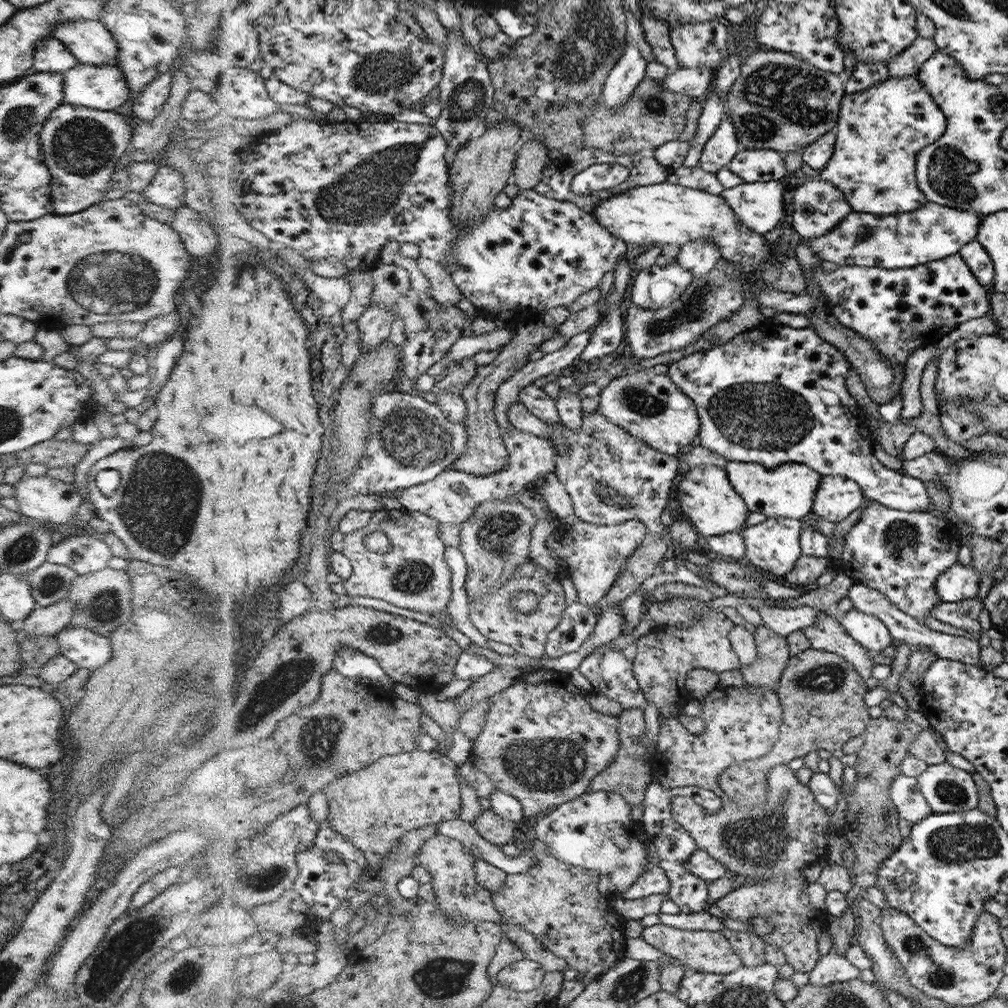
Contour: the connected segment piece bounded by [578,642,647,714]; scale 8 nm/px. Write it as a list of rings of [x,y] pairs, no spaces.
[[[610,643],[598,646],[594,652],[590,653],[590,656],[582,660],[578,670],[592,685],[592,693],[602,694],[602,696],[618,702],[624,711],[628,709],[640,709],[640,712],[644,714],[644,707],[647,706],[646,700],[644,700],[645,694],[640,690],[636,673],[632,670],[632,662],[626,660],[626,656],[622,652],[608,648]]]

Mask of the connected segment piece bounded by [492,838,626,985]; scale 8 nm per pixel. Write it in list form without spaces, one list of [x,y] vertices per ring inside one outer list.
[[[540,839],[533,840],[531,846],[535,865],[523,873],[508,874],[503,887],[492,894],[494,904],[504,921],[516,922],[528,930],[542,944],[545,950],[554,956],[563,958],[568,968],[576,970],[577,980],[585,985],[600,979],[620,958],[623,958],[625,948],[624,926],[626,919],[613,907],[613,902],[600,891],[600,871],[588,870],[584,867],[566,864],[558,860]]]

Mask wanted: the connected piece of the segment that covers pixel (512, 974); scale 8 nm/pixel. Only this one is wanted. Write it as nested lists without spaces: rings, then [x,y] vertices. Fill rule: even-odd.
[[[524,958],[500,972],[500,983],[508,989],[530,992],[541,985],[545,973],[546,969],[540,963]]]

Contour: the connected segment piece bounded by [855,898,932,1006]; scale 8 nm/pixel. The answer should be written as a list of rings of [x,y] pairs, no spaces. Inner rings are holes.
[[[858,898],[855,903],[855,911],[858,916],[860,916],[860,940],[858,944],[863,948],[863,951],[871,959],[872,966],[871,970],[874,973],[874,976],[881,984],[880,989],[883,990],[892,990],[892,992],[899,992],[907,999],[915,1000],[919,1002],[921,1006],[928,1006],[928,1002],[932,1002],[928,995],[925,992],[922,992],[920,989],[913,987],[910,983],[907,982],[907,976],[901,968],[899,960],[896,958],[896,955],[891,951],[891,948],[885,942],[882,932],[881,932],[881,916],[882,913],[875,904],[872,904],[870,901],[862,898]]]

